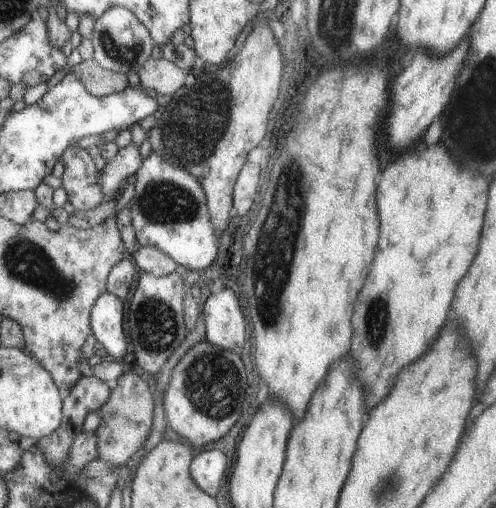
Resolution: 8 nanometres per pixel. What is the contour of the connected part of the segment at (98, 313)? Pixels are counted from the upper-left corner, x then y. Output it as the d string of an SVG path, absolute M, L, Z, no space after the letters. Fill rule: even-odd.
M105 291L91 312L91 328L97 341L104 345L108 355L116 361L128 353L128 336L124 332L124 302Z

